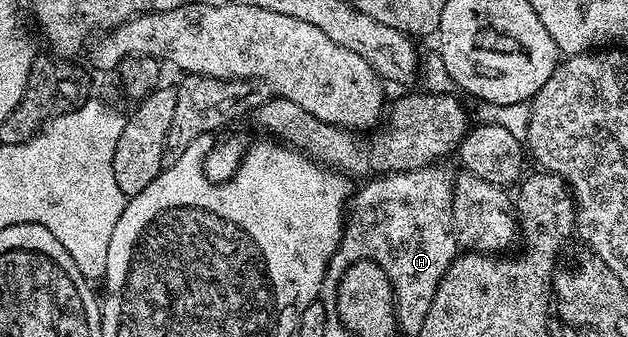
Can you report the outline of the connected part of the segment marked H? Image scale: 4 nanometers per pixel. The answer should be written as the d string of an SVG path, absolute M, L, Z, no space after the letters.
M431 166L428 168L417 168L411 172L396 172L393 174L383 175L381 178L370 178L365 181L366 184L362 189L353 193L352 199L348 204L348 215L344 221L344 228L347 233L355 232L356 235L362 236L362 248L358 248L354 252L354 256L362 264L367 264L367 269L380 270L381 275L386 276L388 286L396 286L398 292L402 294L402 298L406 298L406 308L416 312L416 318L425 318L428 310L434 301L434 295L438 289L438 283L444 278L444 274L450 268L450 263L460 255L460 245L458 243L458 235L454 233L454 181L453 175L449 176L444 169L438 168L442 166Z

